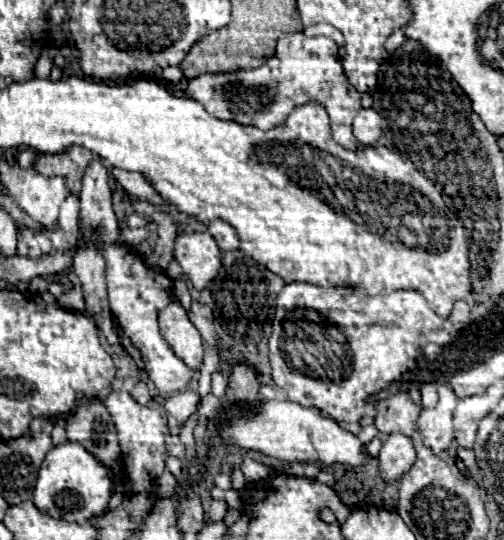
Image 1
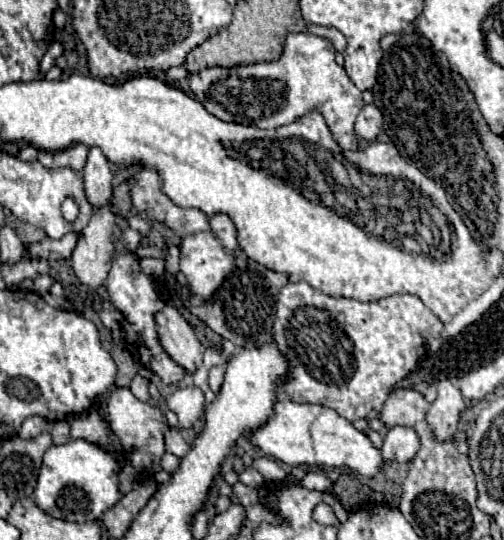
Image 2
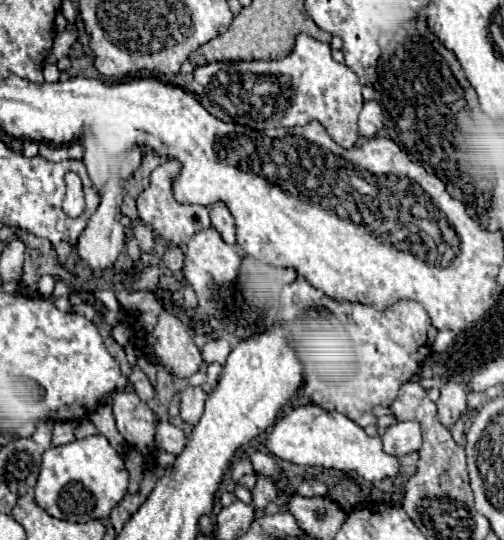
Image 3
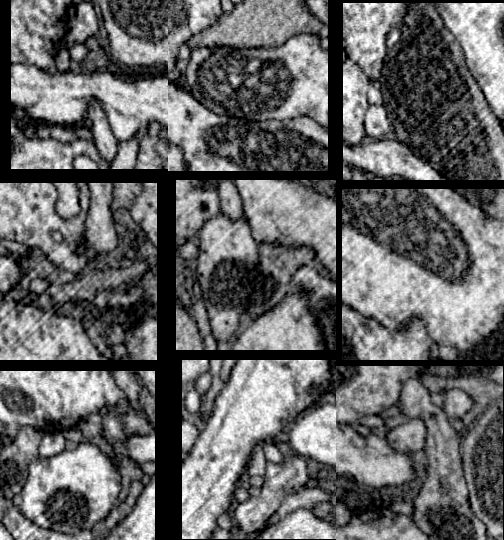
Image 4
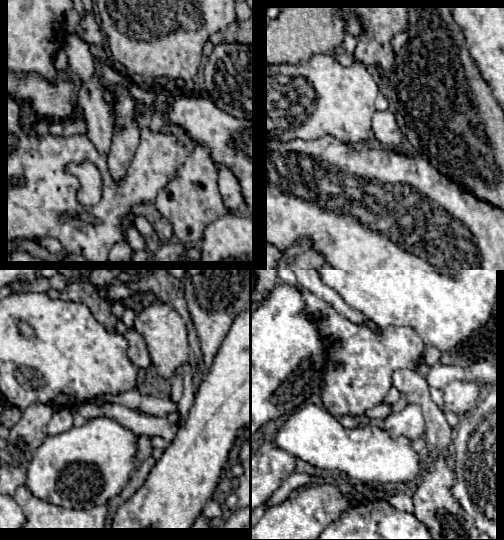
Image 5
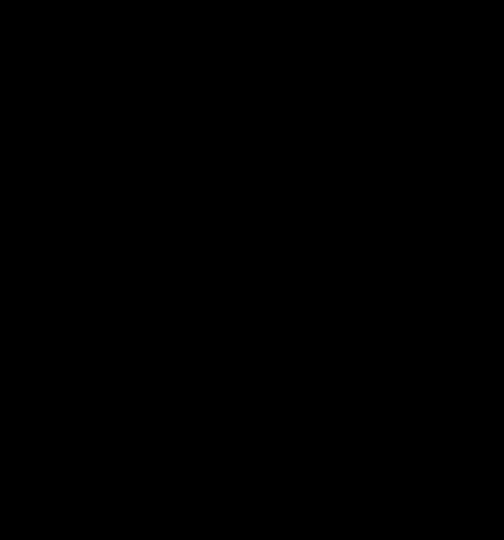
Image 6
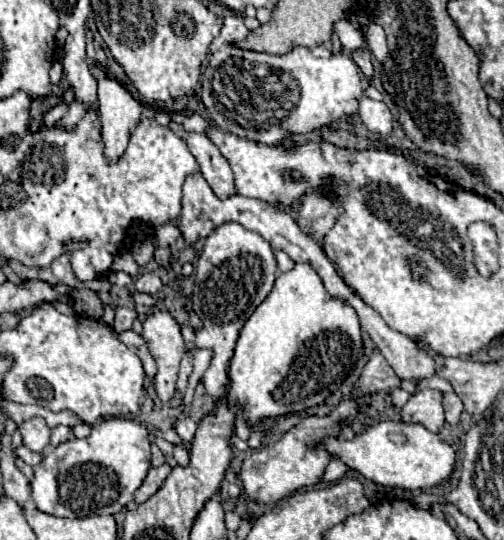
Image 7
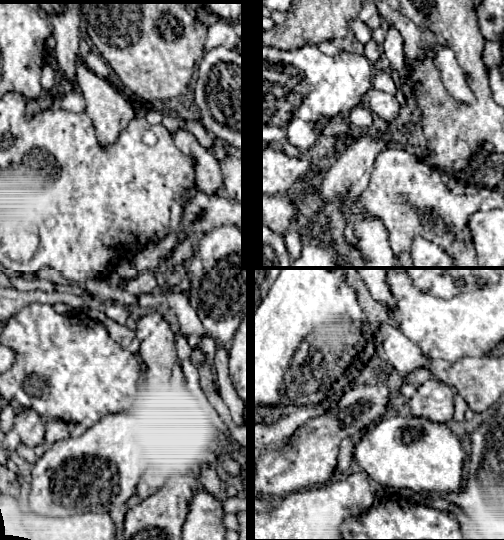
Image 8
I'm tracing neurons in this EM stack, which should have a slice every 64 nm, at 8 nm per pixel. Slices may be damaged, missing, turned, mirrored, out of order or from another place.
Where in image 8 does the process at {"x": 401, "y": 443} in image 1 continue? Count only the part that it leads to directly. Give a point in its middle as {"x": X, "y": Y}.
{"x": 436, "y": 401}

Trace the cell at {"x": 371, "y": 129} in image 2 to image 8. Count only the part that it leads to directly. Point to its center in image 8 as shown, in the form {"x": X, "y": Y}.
{"x": 385, "y": 105}

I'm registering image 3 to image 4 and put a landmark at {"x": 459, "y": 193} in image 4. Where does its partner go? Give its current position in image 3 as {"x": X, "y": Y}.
{"x": 453, "y": 184}

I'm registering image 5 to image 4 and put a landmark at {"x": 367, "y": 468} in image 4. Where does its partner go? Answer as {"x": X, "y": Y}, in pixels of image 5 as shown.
{"x": 359, "y": 462}

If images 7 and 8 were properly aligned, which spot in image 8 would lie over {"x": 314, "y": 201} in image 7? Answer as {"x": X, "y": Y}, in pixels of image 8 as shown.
{"x": 325, "y": 196}

